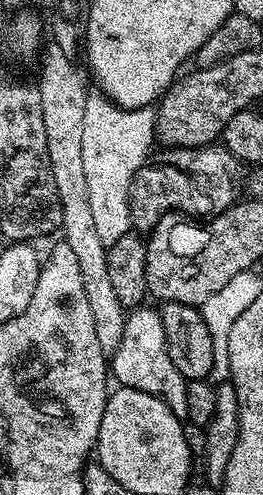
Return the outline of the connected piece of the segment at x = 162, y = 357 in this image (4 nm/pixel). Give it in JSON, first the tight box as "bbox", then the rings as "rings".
{"bbox":[112,305,188,420],"rings":[[[143,305],[127,314],[124,337],[120,337],[120,345],[112,351],[112,375],[119,379],[117,382],[121,386],[160,397],[178,419],[188,420],[188,380],[182,376],[180,369],[176,369],[168,353],[161,310],[154,308],[153,311],[150,305]]]}

